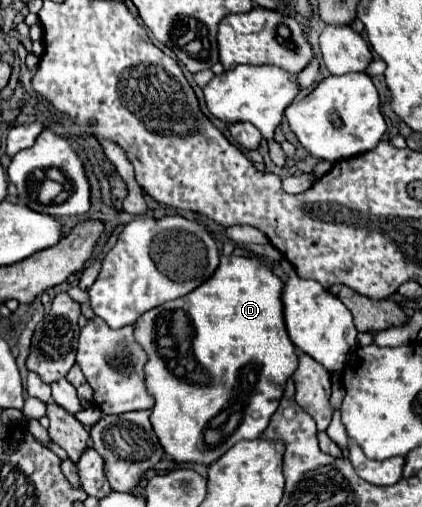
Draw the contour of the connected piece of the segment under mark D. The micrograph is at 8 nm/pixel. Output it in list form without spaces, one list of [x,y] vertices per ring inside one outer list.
[[[221,255],[215,273],[189,295],[145,311],[135,321],[135,341],[147,353],[145,387],[155,397],[151,423],[165,453],[175,461],[211,465],[241,439],[257,439],[279,407],[283,387],[297,367],[297,349],[281,319],[283,281],[257,257]]]

